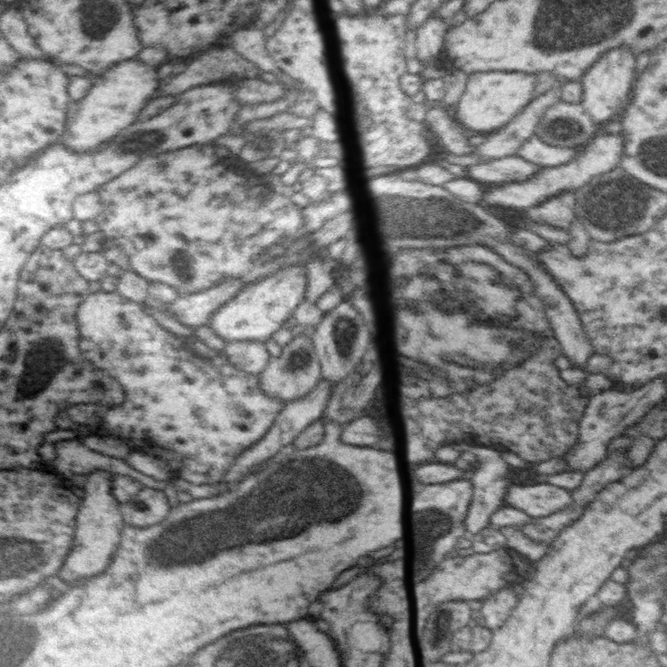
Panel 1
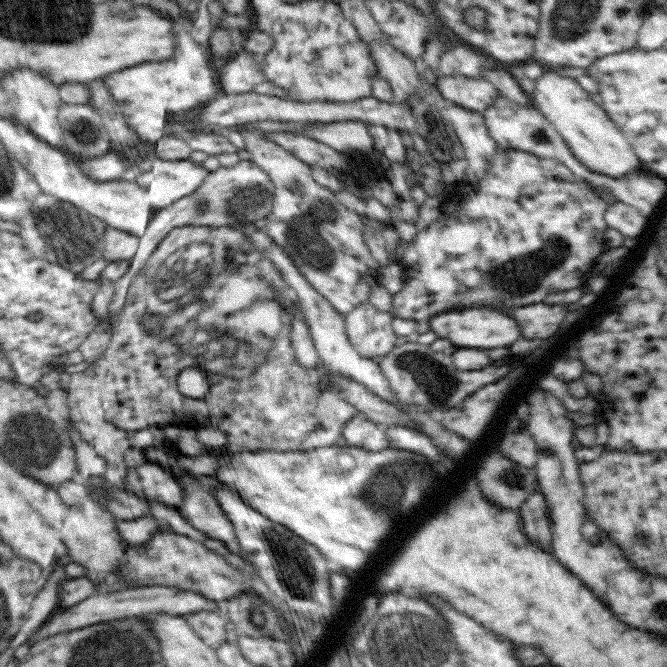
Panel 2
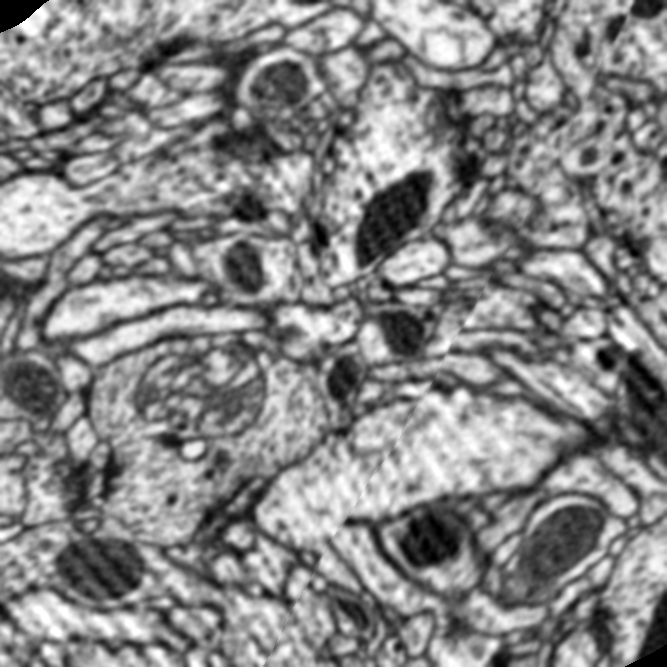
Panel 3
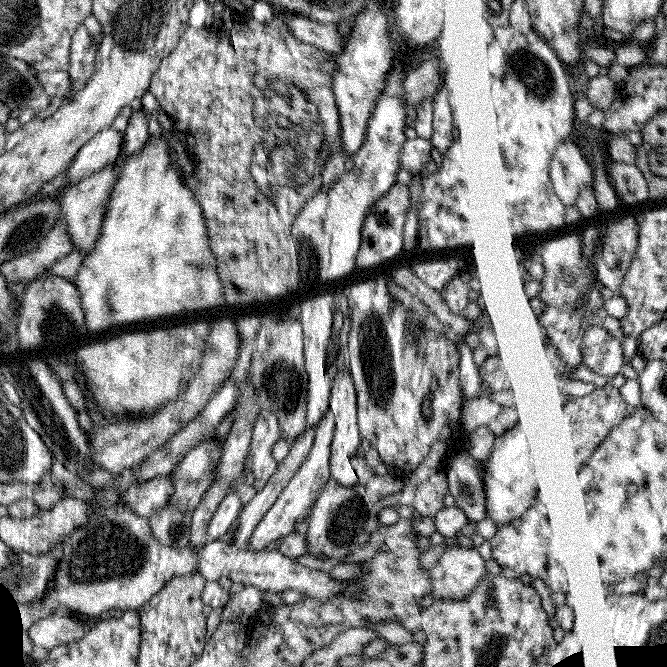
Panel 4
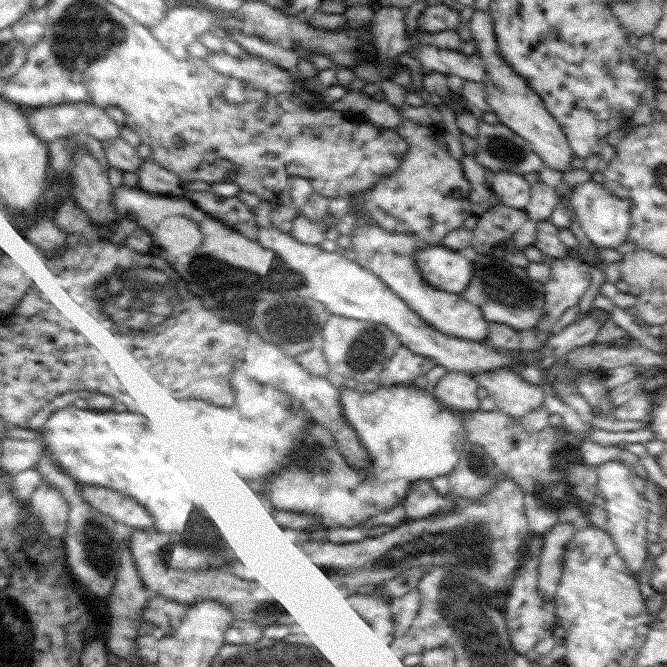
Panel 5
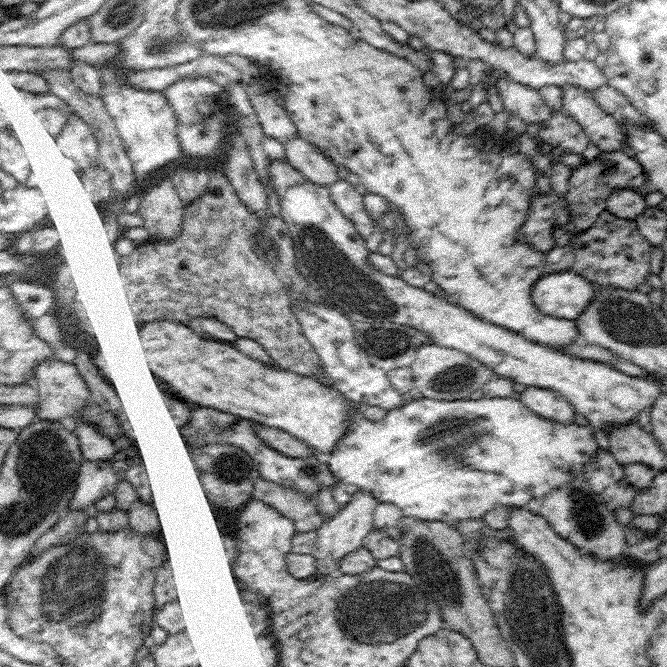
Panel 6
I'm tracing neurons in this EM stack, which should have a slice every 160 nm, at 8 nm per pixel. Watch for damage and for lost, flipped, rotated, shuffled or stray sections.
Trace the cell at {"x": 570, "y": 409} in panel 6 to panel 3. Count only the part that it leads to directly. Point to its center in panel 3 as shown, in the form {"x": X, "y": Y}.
{"x": 590, "y": 323}

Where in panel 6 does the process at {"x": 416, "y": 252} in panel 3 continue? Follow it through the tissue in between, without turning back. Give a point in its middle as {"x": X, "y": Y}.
{"x": 565, "y": 295}

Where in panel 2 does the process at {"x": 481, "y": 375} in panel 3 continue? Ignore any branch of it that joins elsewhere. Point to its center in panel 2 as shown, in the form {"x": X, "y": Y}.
{"x": 399, "y": 437}

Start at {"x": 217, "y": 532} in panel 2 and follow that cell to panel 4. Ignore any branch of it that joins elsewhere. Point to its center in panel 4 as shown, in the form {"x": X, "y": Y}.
{"x": 57, "y": 244}

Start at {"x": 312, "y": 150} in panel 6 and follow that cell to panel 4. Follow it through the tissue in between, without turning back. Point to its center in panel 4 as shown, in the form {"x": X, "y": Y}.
{"x": 416, "y": 153}

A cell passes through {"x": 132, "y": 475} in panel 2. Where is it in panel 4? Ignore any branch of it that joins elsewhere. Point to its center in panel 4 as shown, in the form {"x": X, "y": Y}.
{"x": 85, "y": 198}

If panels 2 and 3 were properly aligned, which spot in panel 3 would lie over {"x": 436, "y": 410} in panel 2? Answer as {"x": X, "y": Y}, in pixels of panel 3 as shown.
{"x": 412, "y": 350}

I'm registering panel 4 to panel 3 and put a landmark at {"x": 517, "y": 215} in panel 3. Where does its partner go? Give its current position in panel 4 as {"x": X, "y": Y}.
{"x": 355, "y": 541}

